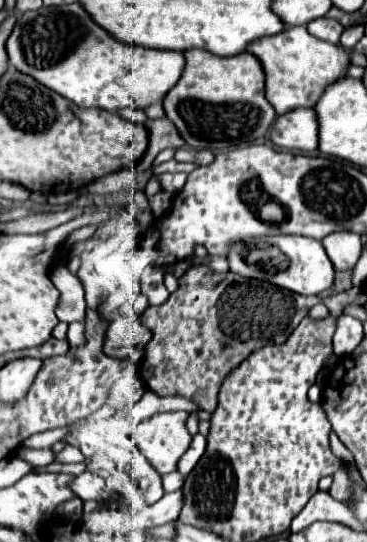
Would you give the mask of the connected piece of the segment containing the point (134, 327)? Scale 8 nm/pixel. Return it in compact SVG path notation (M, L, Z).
M116 315L106 329L102 351L116 359L128 359L142 351L150 337L152 333L140 323L140 317L130 319L126 315Z

